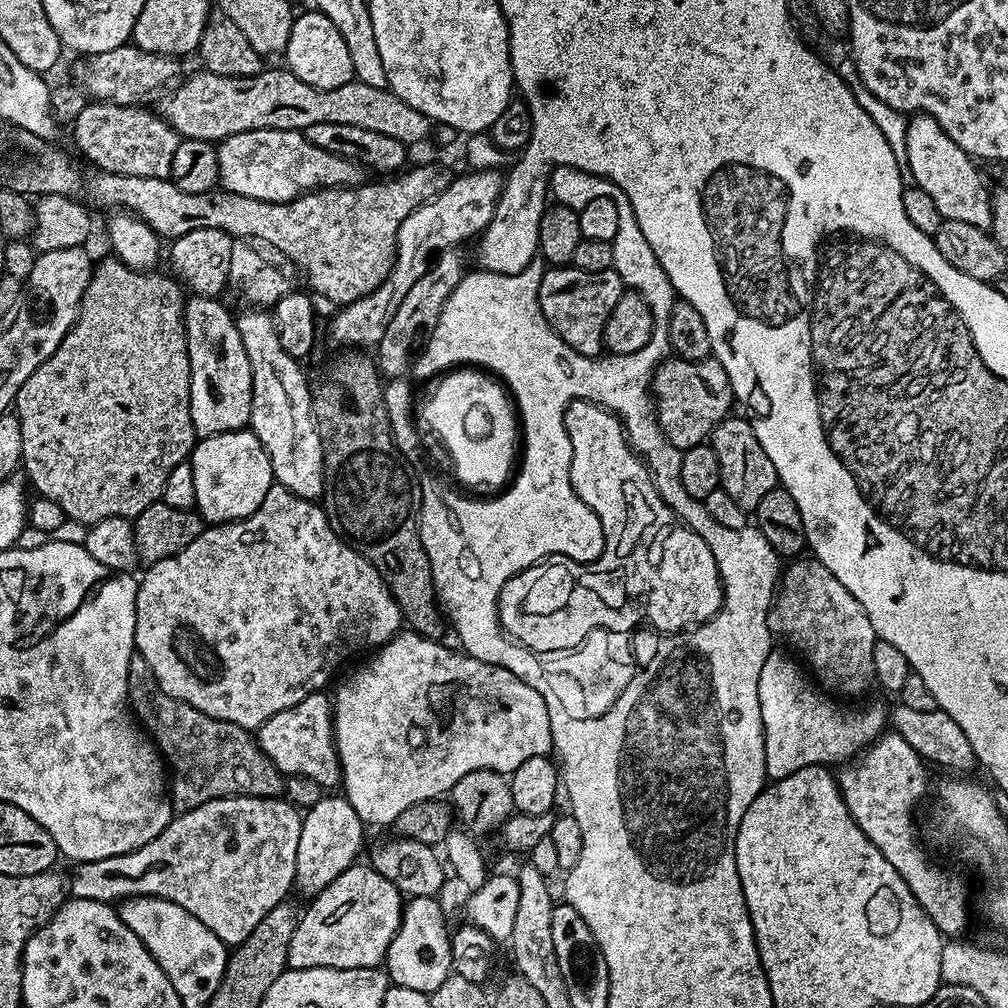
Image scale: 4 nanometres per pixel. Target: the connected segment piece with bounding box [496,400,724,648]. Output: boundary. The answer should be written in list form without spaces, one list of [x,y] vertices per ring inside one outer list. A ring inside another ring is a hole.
[[[571,400],[565,411],[564,422],[566,434],[570,438],[570,446],[573,447],[572,465],[569,472],[572,479],[572,488],[580,496],[582,502],[592,508],[593,511],[599,514],[608,512],[608,516],[606,514],[607,540],[601,556],[597,558],[595,563],[580,564],[578,561],[565,558],[552,558],[547,562],[530,565],[528,569],[510,577],[502,586],[500,596],[496,599],[496,609],[500,615],[500,624],[503,626],[505,633],[516,643],[523,644],[525,648],[564,648],[564,644],[576,644],[576,640],[580,640],[580,636],[584,636],[584,632],[588,632],[588,628],[593,626],[606,626],[610,630],[631,632],[639,624],[649,624],[650,626],[656,626],[658,630],[678,631],[680,629],[691,629],[693,626],[702,624],[705,620],[714,616],[724,602],[724,586],[718,574],[718,566],[714,562],[714,554],[710,554],[710,546],[706,546],[704,539],[694,530],[687,528],[672,513],[670,506],[666,506],[666,502],[662,502],[662,498],[652,481],[652,475],[648,473],[648,467],[628,444],[628,437],[624,435],[621,417],[609,412],[607,407],[592,404],[589,400]]]

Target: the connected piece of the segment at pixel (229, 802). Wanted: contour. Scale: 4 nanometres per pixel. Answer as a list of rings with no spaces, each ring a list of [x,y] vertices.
[[[227,796],[226,798],[211,800],[189,812],[181,812],[173,815],[172,820],[166,826],[166,830],[162,830],[162,834],[158,834],[158,838],[146,842],[146,846],[142,846],[138,850],[127,852],[126,854],[118,854],[114,858],[98,858],[97,860],[85,860],[77,863],[73,867],[76,869],[72,872],[72,880],[70,876],[70,892],[78,900],[102,900],[105,902],[119,902],[127,900],[130,896],[157,896],[158,898],[166,898],[170,902],[182,906],[182,910],[190,910],[190,914],[194,914],[194,918],[198,918],[198,922],[202,922],[202,926],[210,929],[225,946],[235,946],[250,935],[254,930],[254,926],[258,926],[258,922],[262,922],[262,918],[266,918],[266,914],[270,914],[270,910],[274,910],[274,906],[285,903],[287,896],[284,895],[288,891],[290,893],[293,891],[296,883],[298,834],[302,834],[301,819],[301,809],[295,808],[284,798],[274,796],[270,798]]]

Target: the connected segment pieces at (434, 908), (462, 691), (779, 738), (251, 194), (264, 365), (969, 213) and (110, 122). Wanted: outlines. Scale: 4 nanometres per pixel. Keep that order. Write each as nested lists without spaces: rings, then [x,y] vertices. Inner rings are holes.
[[[413,896],[403,905],[400,925],[388,947],[386,971],[397,988],[431,994],[452,972],[450,927],[444,921],[441,901],[434,896]]]
[[[401,630],[391,640],[381,644],[371,653],[372,660],[366,661],[361,668],[354,669],[337,686],[336,696],[331,697],[332,733],[336,739],[336,753],[340,759],[342,792],[350,802],[350,806],[354,806],[354,810],[365,825],[395,825],[398,814],[402,814],[402,810],[406,810],[409,806],[414,806],[418,802],[447,797],[451,793],[452,787],[458,782],[458,778],[470,774],[470,770],[485,768],[511,774],[518,770],[518,766],[522,766],[522,762],[526,762],[526,758],[548,756],[553,751],[552,725],[548,722],[548,707],[542,702],[542,694],[538,694],[538,690],[526,686],[526,682],[522,682],[514,674],[510,674],[510,670],[506,670],[502,666],[483,664],[478,662],[478,658],[466,656],[463,651],[453,648],[447,648],[440,640],[427,640],[426,637],[411,630]]]
[[[773,650],[768,653],[766,662],[762,662],[762,674],[758,674],[758,702],[762,706],[766,777],[769,781],[781,780],[794,774],[794,770],[815,764],[843,765],[859,756],[886,728],[886,712],[882,709],[839,708],[832,701],[835,699],[817,687],[809,673],[793,660],[779,650]]]
[[[263,128],[234,134],[219,141],[216,153],[220,171],[218,184],[223,191],[271,204],[295,200],[305,192],[315,192],[317,188],[354,188],[366,180],[363,164],[347,160],[330,150],[322,150],[322,146],[314,146],[303,131]]]
[[[248,310],[235,317],[236,329],[240,331],[242,346],[246,346],[246,358],[250,358],[252,371],[252,419],[250,431],[262,442],[270,458],[270,466],[275,483],[286,490],[313,502],[319,501],[324,494],[324,455],[320,432],[316,428],[316,413],[312,411],[312,388],[310,380],[304,377],[301,361],[291,356],[280,341],[276,321],[264,310]]]
[[[923,114],[911,117],[908,133],[904,136],[904,156],[908,159],[908,172],[912,175],[911,183],[926,190],[938,206],[938,214],[954,222],[970,222],[970,226],[991,229],[992,194],[989,185],[984,185],[980,177],[977,161],[969,156],[934,118]]]
[[[89,102],[78,114],[70,131],[80,147],[80,152],[89,160],[89,165],[102,172],[126,174],[138,178],[169,179],[172,175],[174,150],[178,150],[182,137],[163,116],[146,106],[135,104],[105,104]]]

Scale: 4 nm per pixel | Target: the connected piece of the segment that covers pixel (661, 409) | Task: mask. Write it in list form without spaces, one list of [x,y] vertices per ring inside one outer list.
[[[666,358],[656,365],[652,376],[652,398],[662,434],[681,450],[705,443],[724,417],[733,411],[732,383],[724,367],[715,358],[682,360]]]

